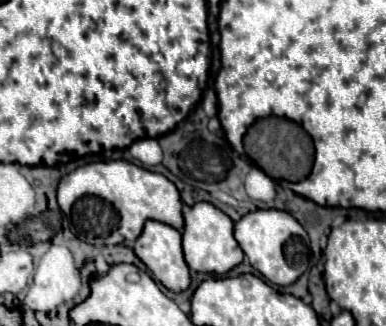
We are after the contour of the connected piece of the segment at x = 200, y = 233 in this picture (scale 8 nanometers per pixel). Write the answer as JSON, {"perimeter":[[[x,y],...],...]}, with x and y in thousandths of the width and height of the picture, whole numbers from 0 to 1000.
{"perimeter":[[[510,620],[474,650],[474,779],[490,822],[505,834],[541,834],[541,840],[583,840],[604,816],[630,798],[630,767],[619,761],[614,736],[604,730],[604,681],[598,669],[557,638],[541,620]]]}

